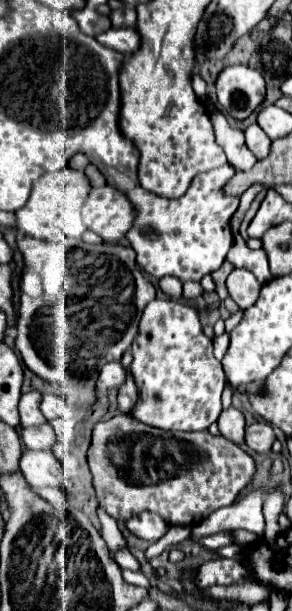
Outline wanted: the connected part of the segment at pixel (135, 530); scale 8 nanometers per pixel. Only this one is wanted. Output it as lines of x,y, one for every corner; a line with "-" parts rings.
138,512
126,520
126,528
142,540
156,542
168,532
170,524
162,516
156,516
156,512

